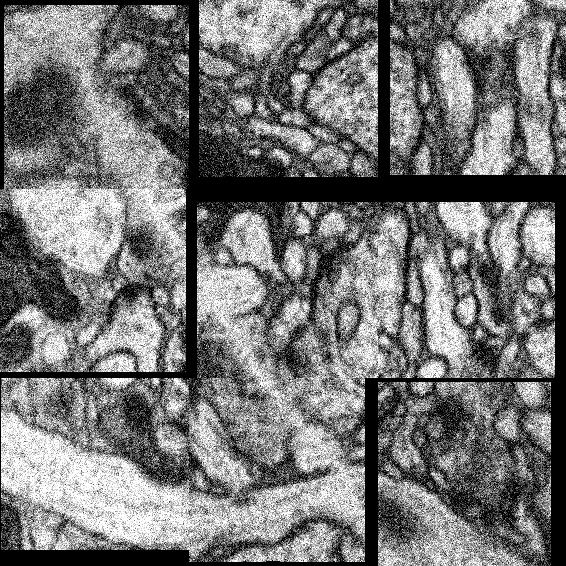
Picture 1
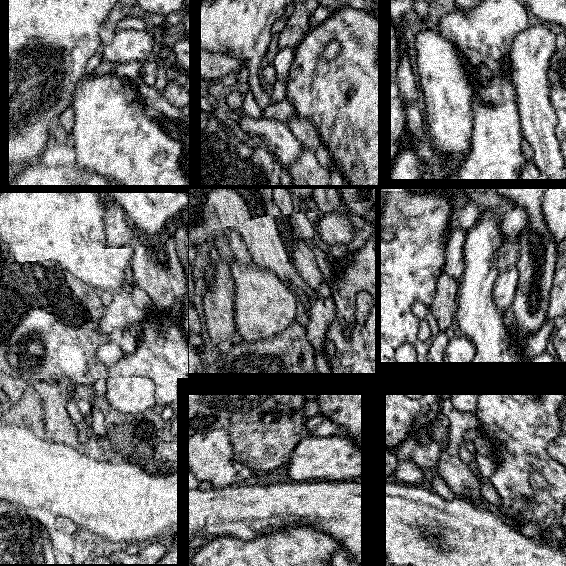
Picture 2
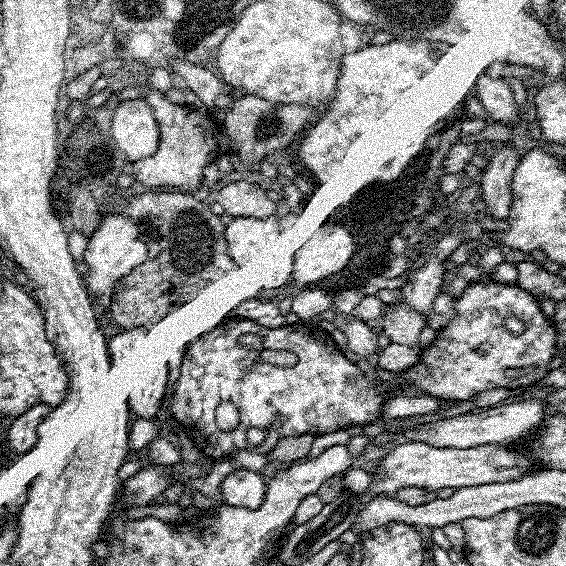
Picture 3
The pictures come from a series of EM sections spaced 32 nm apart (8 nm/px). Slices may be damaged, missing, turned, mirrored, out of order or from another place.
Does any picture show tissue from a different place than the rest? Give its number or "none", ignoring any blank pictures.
none

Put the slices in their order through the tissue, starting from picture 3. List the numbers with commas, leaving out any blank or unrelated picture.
3, 2, 1

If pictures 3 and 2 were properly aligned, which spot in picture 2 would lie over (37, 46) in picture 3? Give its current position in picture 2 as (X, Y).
(37, 470)

